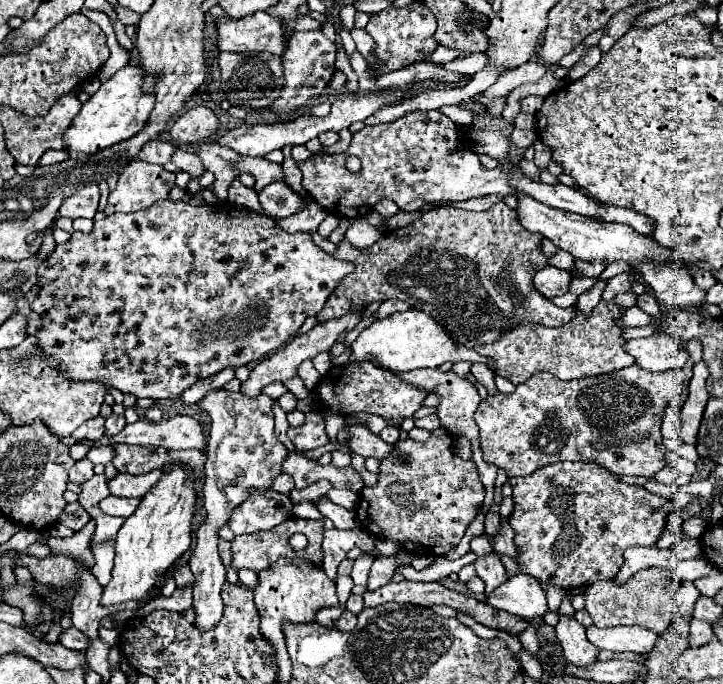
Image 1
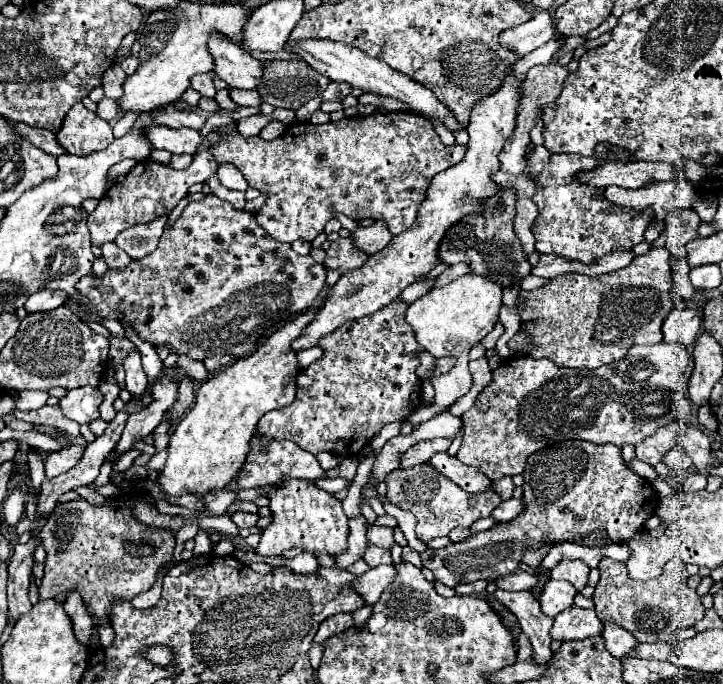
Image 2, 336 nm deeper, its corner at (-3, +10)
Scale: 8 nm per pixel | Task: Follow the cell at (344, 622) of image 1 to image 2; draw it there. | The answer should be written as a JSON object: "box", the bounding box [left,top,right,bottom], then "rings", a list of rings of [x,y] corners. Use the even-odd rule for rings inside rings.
{"box":[314,614,352,648],"rings":[[[336,614],[336,616],[330,616],[328,620],[324,620],[316,632],[316,638],[314,642],[324,648],[324,642],[330,638],[330,636],[336,636],[344,630],[352,628],[352,614]]]}

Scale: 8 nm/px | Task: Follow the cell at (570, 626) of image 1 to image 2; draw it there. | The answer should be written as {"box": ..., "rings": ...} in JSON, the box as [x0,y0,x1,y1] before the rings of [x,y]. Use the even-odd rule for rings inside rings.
{"box":[552,558,590,592],"rings":[[[564,558],[552,568],[552,578],[554,580],[568,580],[580,592],[588,582],[588,572],[590,572],[590,568],[586,566],[586,562]]]}

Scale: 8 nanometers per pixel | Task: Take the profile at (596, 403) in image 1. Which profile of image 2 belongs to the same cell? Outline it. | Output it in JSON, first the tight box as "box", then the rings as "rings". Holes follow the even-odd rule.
{"box":[458,344,690,480],"rings":[[[652,344],[652,346],[632,346],[628,354],[616,364],[606,364],[596,370],[586,368],[564,368],[552,364],[552,360],[540,360],[532,356],[514,358],[502,362],[500,368],[492,372],[492,382],[478,394],[474,406],[462,414],[466,424],[462,446],[458,450],[458,460],[482,470],[490,480],[504,476],[522,474],[526,460],[536,450],[562,440],[588,440],[594,444],[640,444],[646,436],[654,434],[658,428],[674,422],[686,420],[690,414],[690,400],[684,398],[680,388],[680,378],[690,364],[690,352],[682,344]]]}

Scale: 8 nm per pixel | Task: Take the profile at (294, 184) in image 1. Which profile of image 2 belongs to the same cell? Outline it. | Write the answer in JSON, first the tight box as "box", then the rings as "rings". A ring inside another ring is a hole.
{"box":[230,90,262,108],"rings":[[[230,90],[230,98],[238,104],[238,106],[254,106],[258,108],[262,98],[258,96],[256,90]]]}

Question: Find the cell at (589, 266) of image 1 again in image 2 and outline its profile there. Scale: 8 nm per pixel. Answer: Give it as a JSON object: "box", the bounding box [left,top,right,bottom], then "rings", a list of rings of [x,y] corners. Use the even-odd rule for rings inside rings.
{"box":[532,144,654,264],"rings":[[[606,144],[596,146],[596,156],[580,156],[580,154],[554,154],[548,164],[536,176],[536,186],[540,188],[534,194],[534,204],[538,206],[538,218],[534,220],[532,234],[536,238],[536,250],[540,254],[556,254],[568,260],[580,260],[584,264],[594,262],[596,258],[614,252],[614,250],[632,250],[636,244],[644,240],[644,232],[648,224],[654,220],[652,208],[634,210],[626,206],[618,206],[606,200],[604,192],[600,192],[592,184],[584,184],[578,180],[578,174],[592,172],[600,164],[600,158],[610,154],[610,160],[628,164],[632,162],[632,152],[624,152],[624,148],[608,148]]]}

